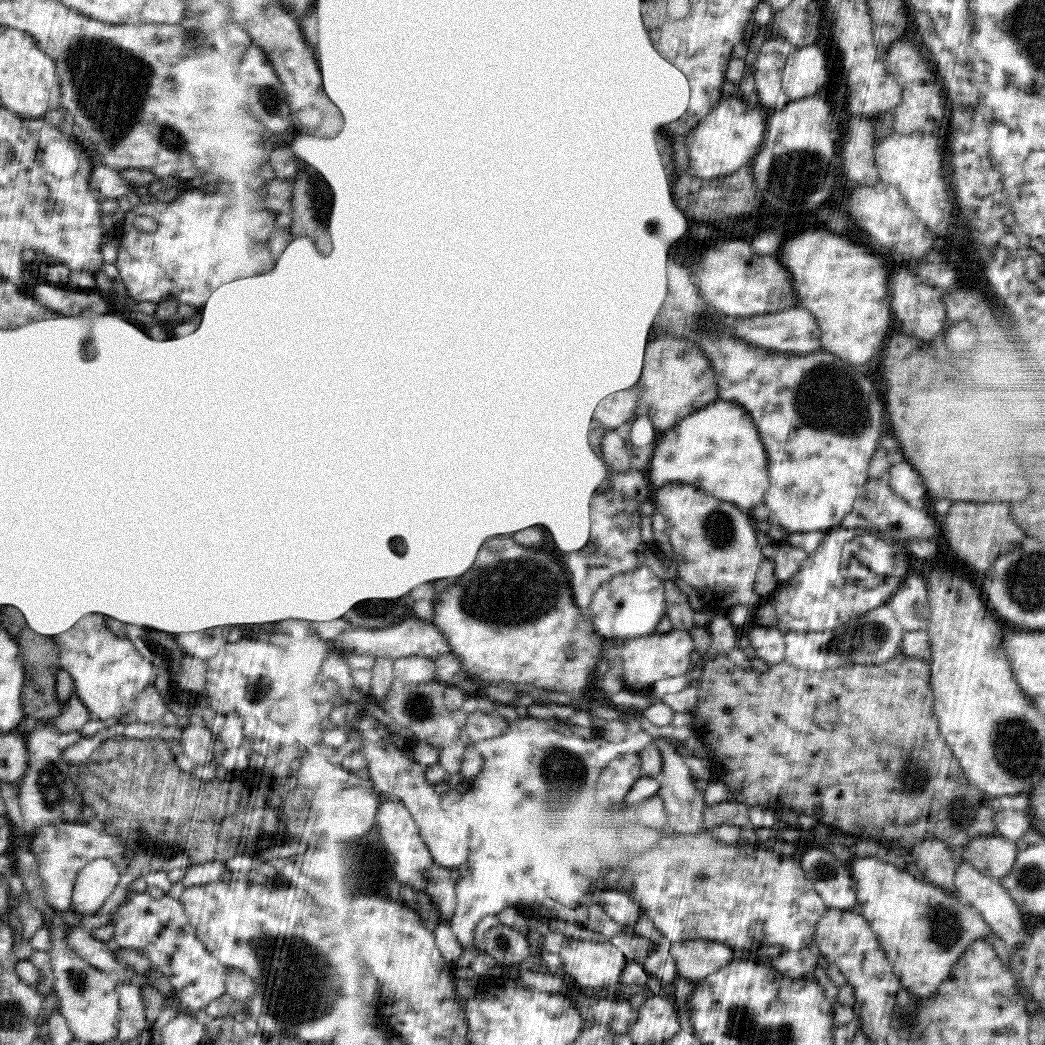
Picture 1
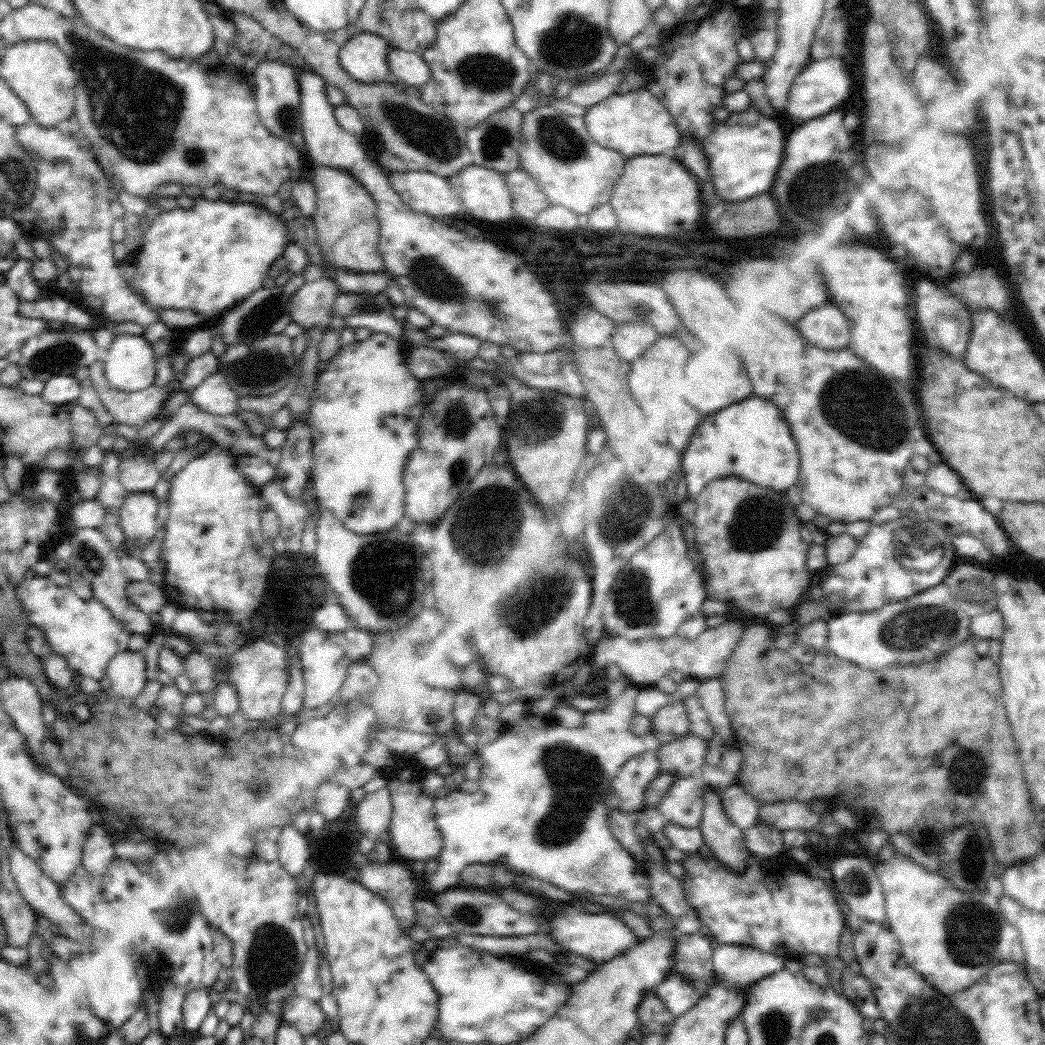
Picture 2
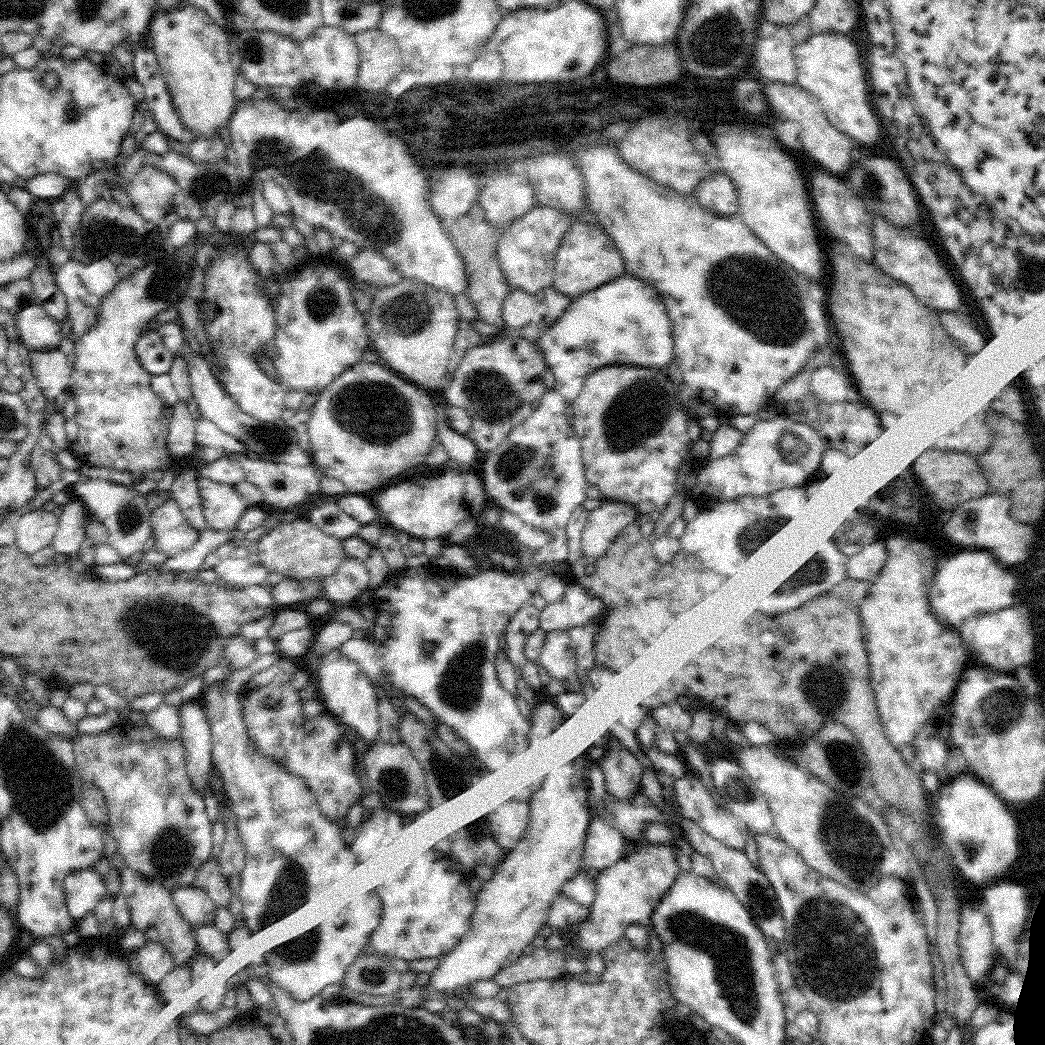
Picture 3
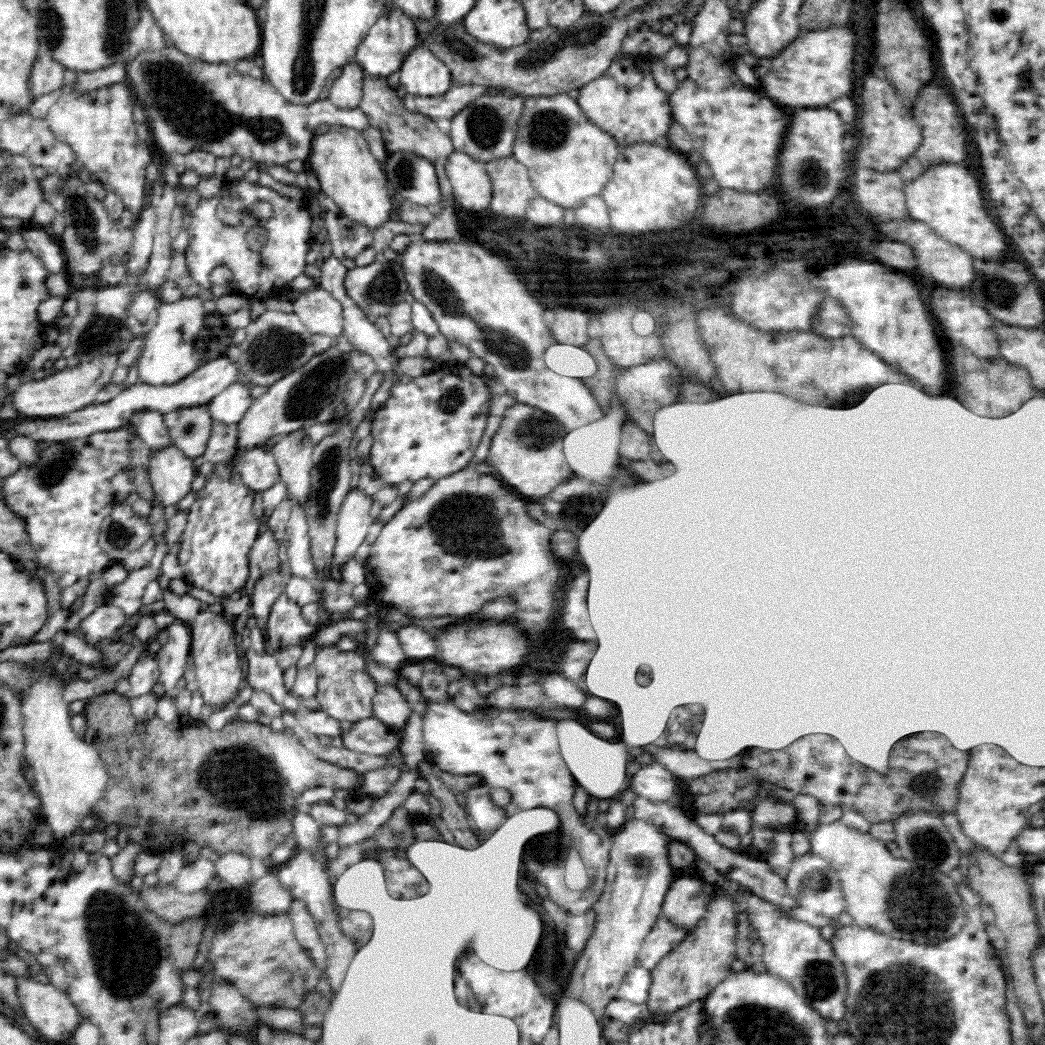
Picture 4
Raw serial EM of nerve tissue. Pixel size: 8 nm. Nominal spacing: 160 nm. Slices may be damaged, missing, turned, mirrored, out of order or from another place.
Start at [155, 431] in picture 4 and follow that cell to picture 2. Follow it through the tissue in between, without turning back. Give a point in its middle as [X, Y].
[138, 470]

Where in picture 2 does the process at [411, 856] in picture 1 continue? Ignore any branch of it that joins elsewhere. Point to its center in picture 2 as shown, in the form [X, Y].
[375, 811]

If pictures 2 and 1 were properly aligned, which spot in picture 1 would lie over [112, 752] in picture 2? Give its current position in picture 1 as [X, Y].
[130, 771]

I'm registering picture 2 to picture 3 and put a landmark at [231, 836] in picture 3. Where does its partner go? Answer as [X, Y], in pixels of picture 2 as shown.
[317, 949]

